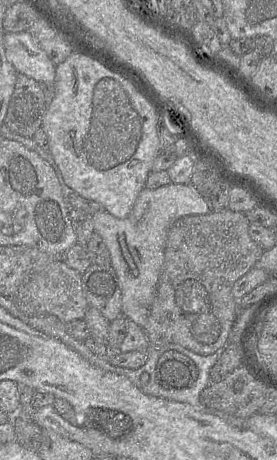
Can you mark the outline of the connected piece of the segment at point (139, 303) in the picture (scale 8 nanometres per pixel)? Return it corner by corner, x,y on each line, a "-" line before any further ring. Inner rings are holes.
170,184
156,189
145,187
138,195
129,216
118,219
101,210
92,215
94,232
104,240
120,282
122,314
144,328
154,301
163,269
167,236
171,225
181,217
211,212
205,199
190,184

